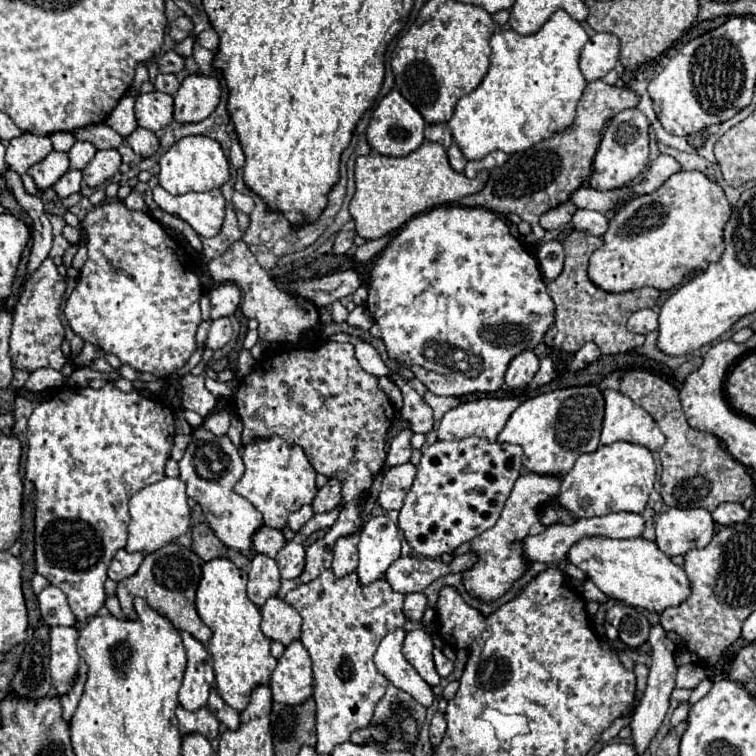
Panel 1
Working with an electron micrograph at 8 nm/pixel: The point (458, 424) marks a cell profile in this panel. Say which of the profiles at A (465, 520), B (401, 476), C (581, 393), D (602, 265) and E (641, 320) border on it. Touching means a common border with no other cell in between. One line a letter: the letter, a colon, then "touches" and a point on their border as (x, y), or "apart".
A: touches (468, 436)
B: apart
C: touches (509, 417)
D: apart
E: apart

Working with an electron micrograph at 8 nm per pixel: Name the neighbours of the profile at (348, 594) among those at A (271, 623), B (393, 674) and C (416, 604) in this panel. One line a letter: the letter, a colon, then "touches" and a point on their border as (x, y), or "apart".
A: touches (299, 614)
B: touches (375, 651)
C: touches (402, 608)

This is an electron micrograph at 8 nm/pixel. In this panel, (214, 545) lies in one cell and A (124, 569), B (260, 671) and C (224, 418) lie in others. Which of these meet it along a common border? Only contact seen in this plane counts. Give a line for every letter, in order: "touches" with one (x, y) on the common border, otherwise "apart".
A: apart
B: touches (225, 558)
C: apart

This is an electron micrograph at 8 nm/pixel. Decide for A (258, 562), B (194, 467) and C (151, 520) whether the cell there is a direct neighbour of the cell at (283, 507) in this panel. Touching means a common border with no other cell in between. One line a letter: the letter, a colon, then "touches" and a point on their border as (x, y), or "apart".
A: apart
B: touches (244, 496)
C: apart

